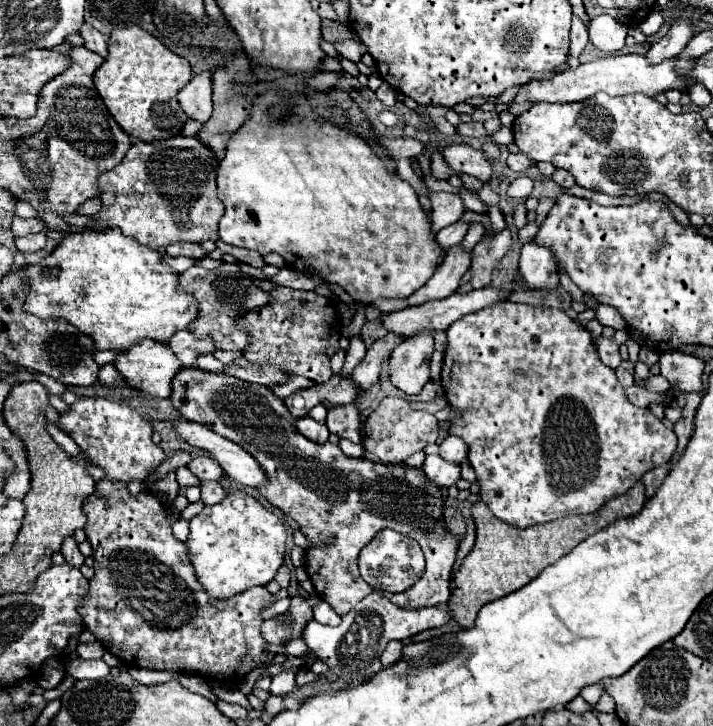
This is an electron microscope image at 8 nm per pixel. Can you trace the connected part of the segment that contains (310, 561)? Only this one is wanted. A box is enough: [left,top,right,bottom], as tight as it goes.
[172,368,458,616]

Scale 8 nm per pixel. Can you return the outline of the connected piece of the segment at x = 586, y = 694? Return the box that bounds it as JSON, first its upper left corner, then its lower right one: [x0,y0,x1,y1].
[580,684,604,704]

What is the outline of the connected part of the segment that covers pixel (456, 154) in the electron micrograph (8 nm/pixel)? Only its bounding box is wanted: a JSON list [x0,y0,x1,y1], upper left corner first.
[444,144,492,182]

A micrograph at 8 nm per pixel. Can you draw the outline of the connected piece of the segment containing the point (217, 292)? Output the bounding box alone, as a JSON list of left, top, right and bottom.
[180,266,274,350]

